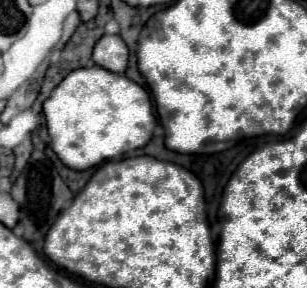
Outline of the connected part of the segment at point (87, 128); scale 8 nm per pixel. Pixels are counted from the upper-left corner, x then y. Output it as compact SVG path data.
M99 66L69 72L43 102L43 114L53 152L67 168L79 172L143 148L157 124L149 92L125 74L107 72Z

